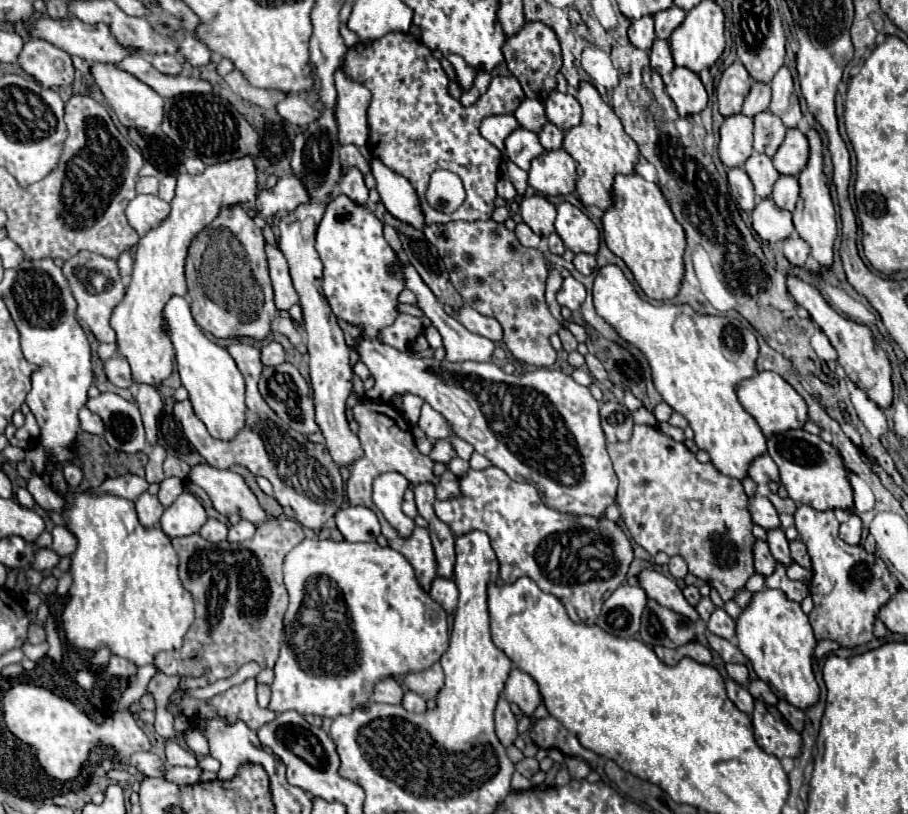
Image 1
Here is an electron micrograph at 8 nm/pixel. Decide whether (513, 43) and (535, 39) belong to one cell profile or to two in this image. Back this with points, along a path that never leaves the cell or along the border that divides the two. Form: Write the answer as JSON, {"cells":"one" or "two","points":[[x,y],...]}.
{"cells":"one","points":[[524,37]]}

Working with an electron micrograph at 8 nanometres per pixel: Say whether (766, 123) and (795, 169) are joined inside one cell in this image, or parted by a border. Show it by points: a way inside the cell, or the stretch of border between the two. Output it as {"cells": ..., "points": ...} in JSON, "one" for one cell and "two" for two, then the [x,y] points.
{"cells":"two","points":[[772,158],[774,157],[774,154],[777,152],[777,149],[781,146],[781,143],[785,140],[785,135],[788,128]]}

